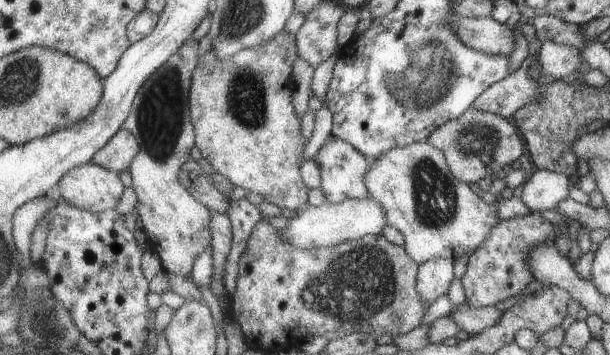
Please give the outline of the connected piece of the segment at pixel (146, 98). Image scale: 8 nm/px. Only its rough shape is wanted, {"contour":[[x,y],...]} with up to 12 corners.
{"contour":[[186,43],[142,86],[123,129],[136,212],[163,269],[189,276],[213,211],[179,178],[196,130]]}

